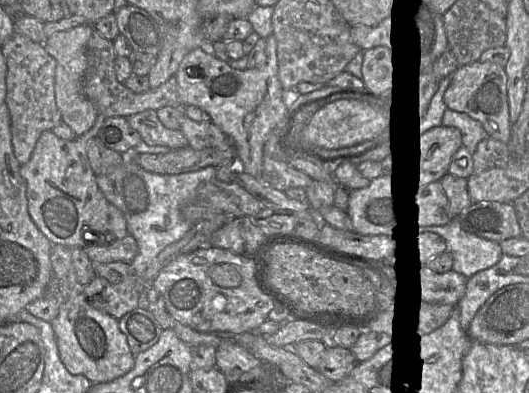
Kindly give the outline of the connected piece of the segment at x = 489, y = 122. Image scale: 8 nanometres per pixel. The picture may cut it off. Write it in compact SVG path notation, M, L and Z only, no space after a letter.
M481 60L459 67L452 76L445 102L449 109L464 112L480 122L489 137L508 142L513 124L510 121L507 75L504 67Z

